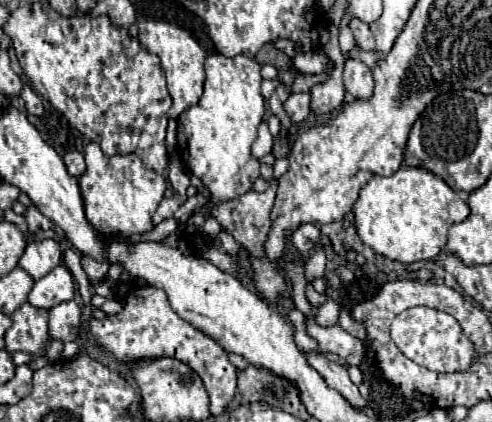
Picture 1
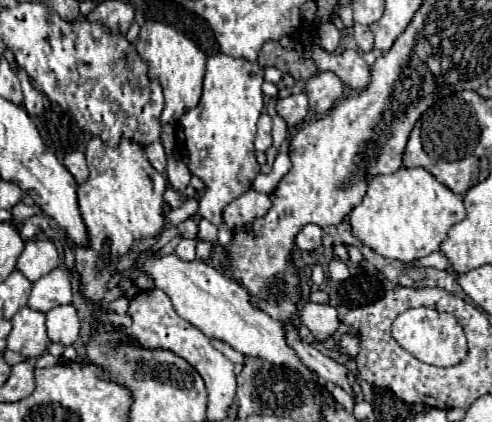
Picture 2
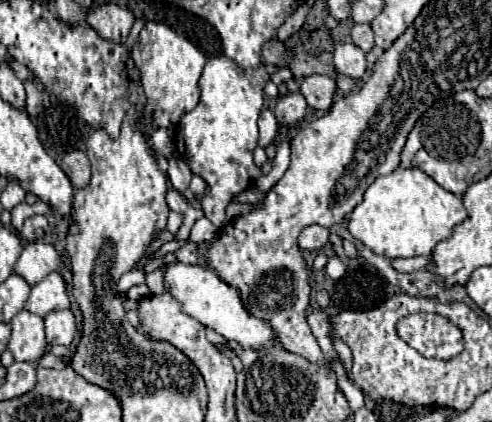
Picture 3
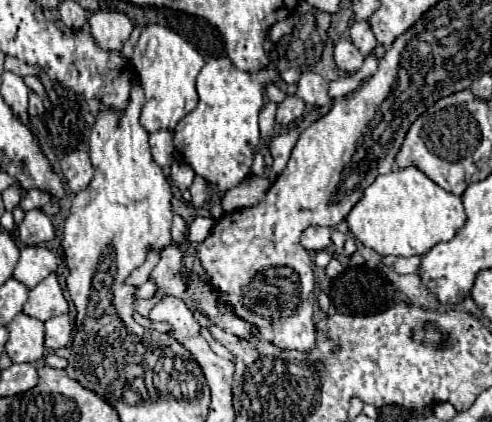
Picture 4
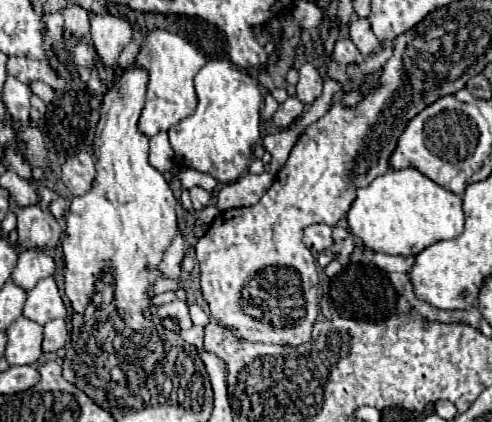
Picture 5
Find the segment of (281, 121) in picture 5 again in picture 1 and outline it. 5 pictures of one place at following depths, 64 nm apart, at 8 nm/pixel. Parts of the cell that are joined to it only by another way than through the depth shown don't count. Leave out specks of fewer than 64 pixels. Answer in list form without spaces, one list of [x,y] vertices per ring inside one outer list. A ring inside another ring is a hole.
[[[290,94],[284,102],[284,110],[290,122],[302,122],[310,114],[310,94]]]

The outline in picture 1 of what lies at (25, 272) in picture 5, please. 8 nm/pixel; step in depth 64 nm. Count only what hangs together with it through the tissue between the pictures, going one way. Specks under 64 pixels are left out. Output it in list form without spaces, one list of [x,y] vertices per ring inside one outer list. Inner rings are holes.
[[[44,238],[44,240],[32,240],[18,266],[30,274],[34,280],[46,276],[50,270],[54,270],[58,264],[62,262],[62,250],[60,250],[60,244],[56,240],[50,240],[50,238]]]

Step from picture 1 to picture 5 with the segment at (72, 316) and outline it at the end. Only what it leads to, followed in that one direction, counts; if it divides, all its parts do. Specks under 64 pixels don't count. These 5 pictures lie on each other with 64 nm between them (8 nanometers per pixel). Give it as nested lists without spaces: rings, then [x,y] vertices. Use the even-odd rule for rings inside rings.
[[[52,320],[44,326],[44,342],[42,342],[42,352],[50,354],[62,348],[68,340],[68,328],[66,320]]]

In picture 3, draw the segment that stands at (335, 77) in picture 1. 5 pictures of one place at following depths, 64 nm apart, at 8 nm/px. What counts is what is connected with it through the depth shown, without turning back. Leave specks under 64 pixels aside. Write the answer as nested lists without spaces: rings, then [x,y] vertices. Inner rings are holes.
[[[312,74],[312,76],[302,78],[300,94],[306,98],[308,106],[312,106],[316,110],[322,110],[322,112],[330,110],[332,100],[334,100],[334,92],[336,92],[336,82],[328,76]]]

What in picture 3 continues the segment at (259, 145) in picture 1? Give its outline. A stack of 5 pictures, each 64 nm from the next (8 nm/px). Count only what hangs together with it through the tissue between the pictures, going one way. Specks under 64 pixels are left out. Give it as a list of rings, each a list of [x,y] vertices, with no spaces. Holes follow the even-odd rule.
[[[264,108],[260,112],[260,120],[258,120],[258,128],[260,128],[260,140],[258,144],[262,148],[266,148],[274,136],[276,136],[276,130],[278,130],[278,124],[276,124],[276,118],[274,118],[274,112],[270,108]]]

